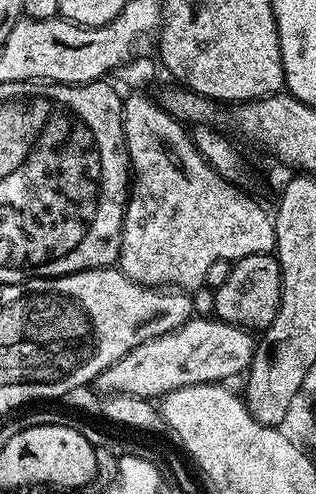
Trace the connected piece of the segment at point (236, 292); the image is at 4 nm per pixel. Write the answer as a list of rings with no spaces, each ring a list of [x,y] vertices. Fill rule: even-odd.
[[[276,255],[245,256],[236,261],[225,276],[225,281],[213,296],[216,319],[235,324],[246,330],[265,330],[277,314],[281,300],[281,272]]]

